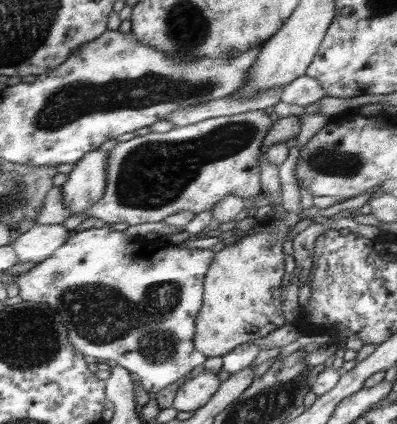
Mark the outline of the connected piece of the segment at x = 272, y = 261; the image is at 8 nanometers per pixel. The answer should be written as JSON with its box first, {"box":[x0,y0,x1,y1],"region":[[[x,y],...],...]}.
{"box":[196,207,319,358],"region":[[[311,207],[303,209],[299,214],[288,213],[285,217],[273,218],[273,229],[268,232],[253,232],[249,236],[241,238],[234,244],[225,246],[219,250],[212,260],[212,266],[204,280],[204,302],[196,315],[196,348],[208,358],[209,356],[223,356],[240,344],[249,343],[252,340],[263,338],[270,332],[281,328],[286,323],[286,318],[281,312],[281,284],[285,278],[285,254],[283,254],[283,242],[287,240],[290,231],[297,222],[305,218],[313,219],[318,216],[319,208]]]}

